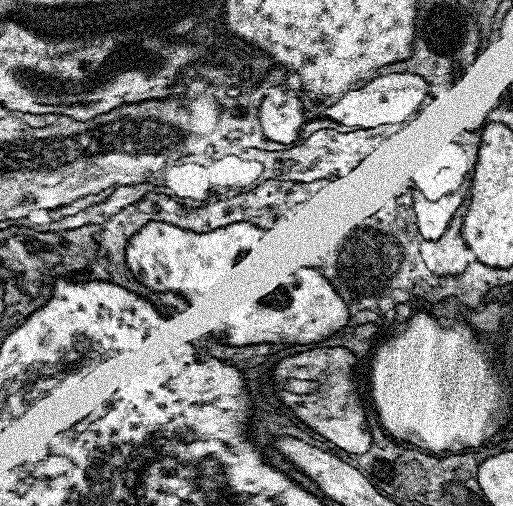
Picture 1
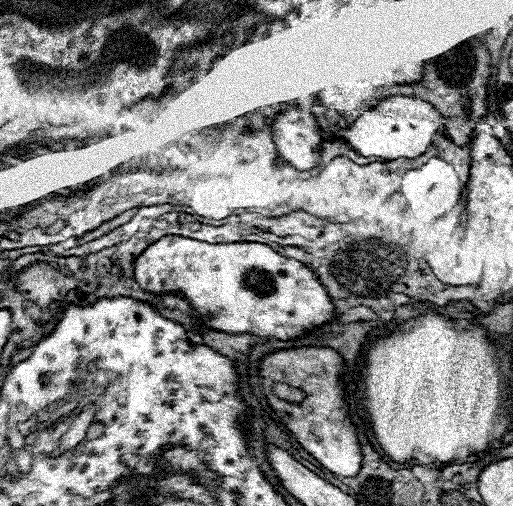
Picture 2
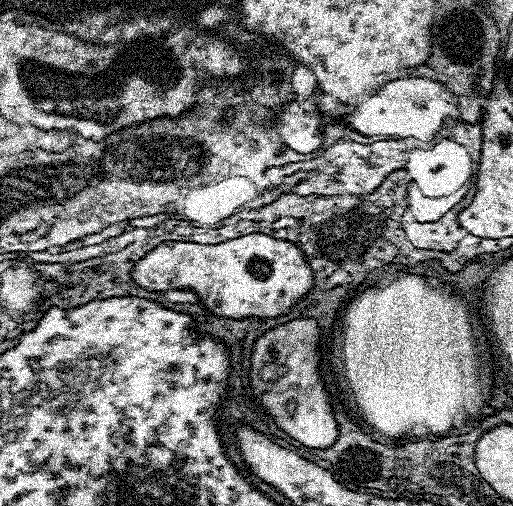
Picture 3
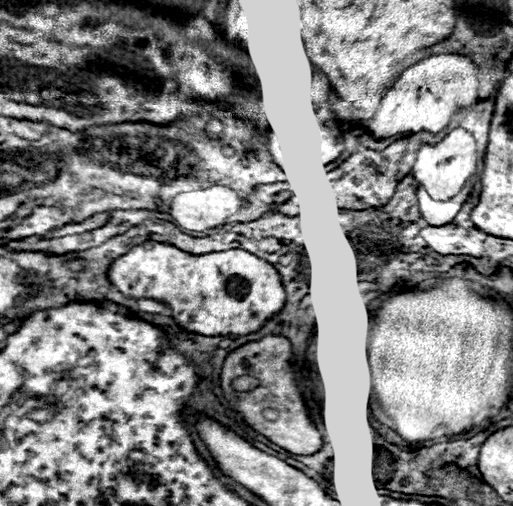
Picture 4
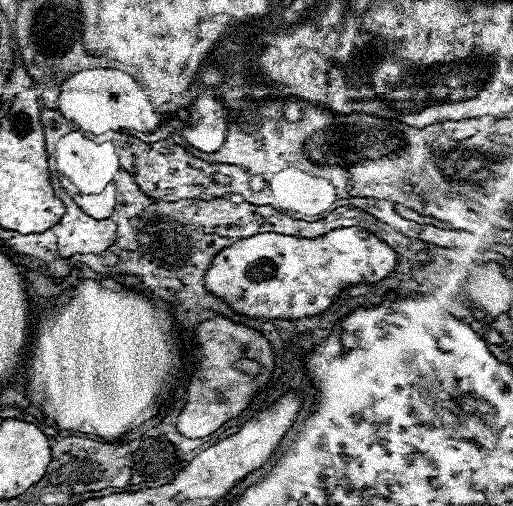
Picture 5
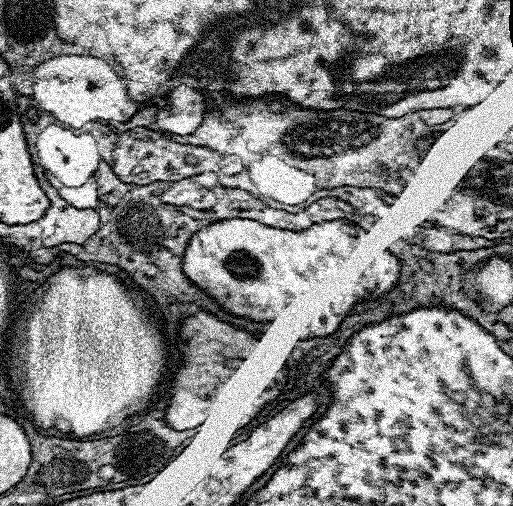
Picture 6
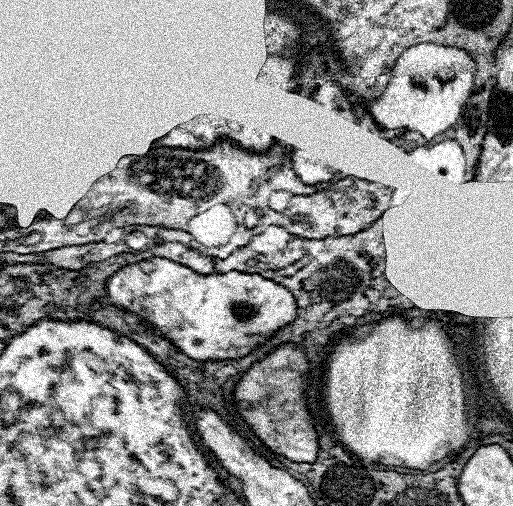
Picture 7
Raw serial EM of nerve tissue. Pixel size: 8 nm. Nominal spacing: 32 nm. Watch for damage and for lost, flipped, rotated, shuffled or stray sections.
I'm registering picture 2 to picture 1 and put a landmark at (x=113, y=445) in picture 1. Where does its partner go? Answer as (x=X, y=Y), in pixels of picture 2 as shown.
(x=120, y=462)

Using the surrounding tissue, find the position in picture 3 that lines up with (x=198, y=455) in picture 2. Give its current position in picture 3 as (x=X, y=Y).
(x=178, y=453)

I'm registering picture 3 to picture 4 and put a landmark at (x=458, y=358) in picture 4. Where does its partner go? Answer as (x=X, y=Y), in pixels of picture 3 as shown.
(x=422, y=354)

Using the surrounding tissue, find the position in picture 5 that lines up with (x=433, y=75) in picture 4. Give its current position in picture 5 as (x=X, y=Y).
(x=103, y=86)

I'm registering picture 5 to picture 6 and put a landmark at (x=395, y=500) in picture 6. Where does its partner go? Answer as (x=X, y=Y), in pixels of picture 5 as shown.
(x=372, y=504)

